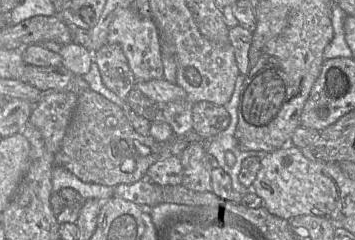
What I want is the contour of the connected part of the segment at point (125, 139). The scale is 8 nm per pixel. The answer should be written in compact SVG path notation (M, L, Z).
M87 89L78 94L76 108L62 140L60 150L55 155L55 164L60 164L83 182L96 183L107 186L132 184L143 178L149 167L155 162L169 156L180 157L184 149L192 143L204 143L205 138L194 131L183 135L173 135L165 142L158 142L152 136L137 133L129 122L122 107L114 104L101 94Z

